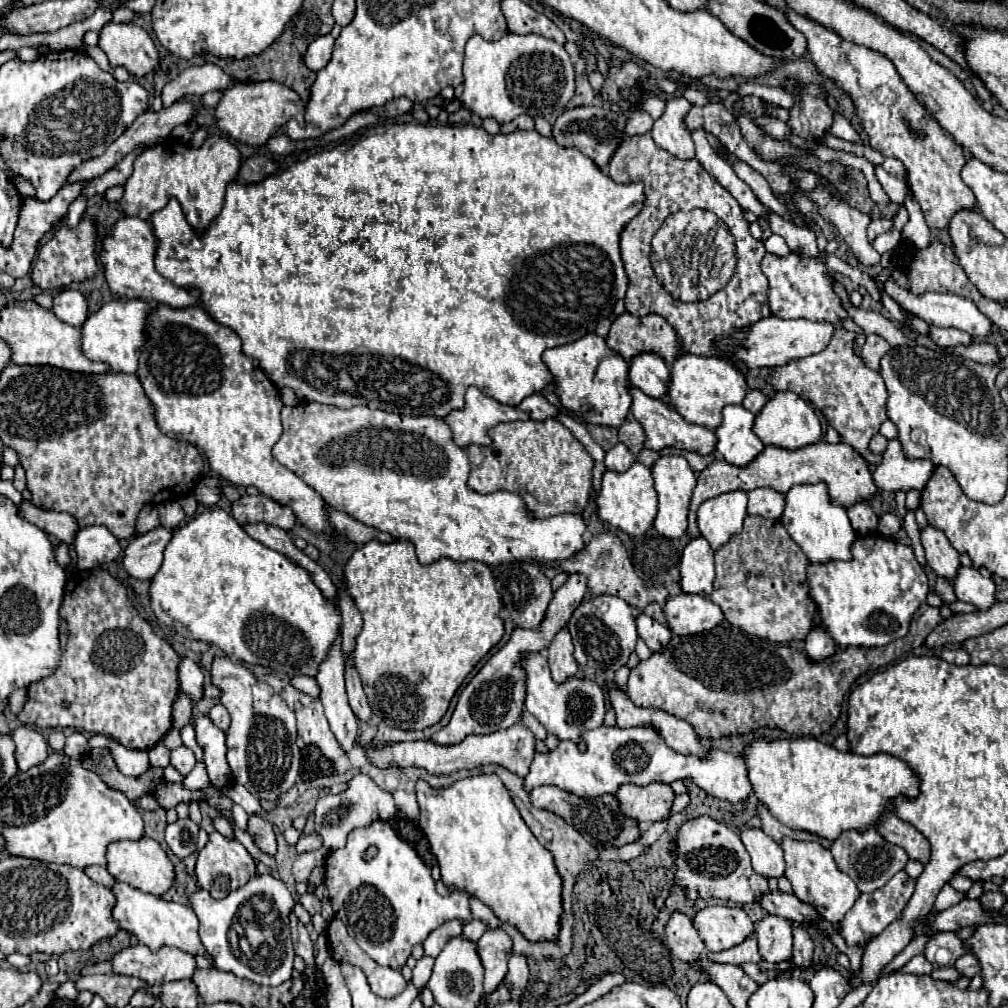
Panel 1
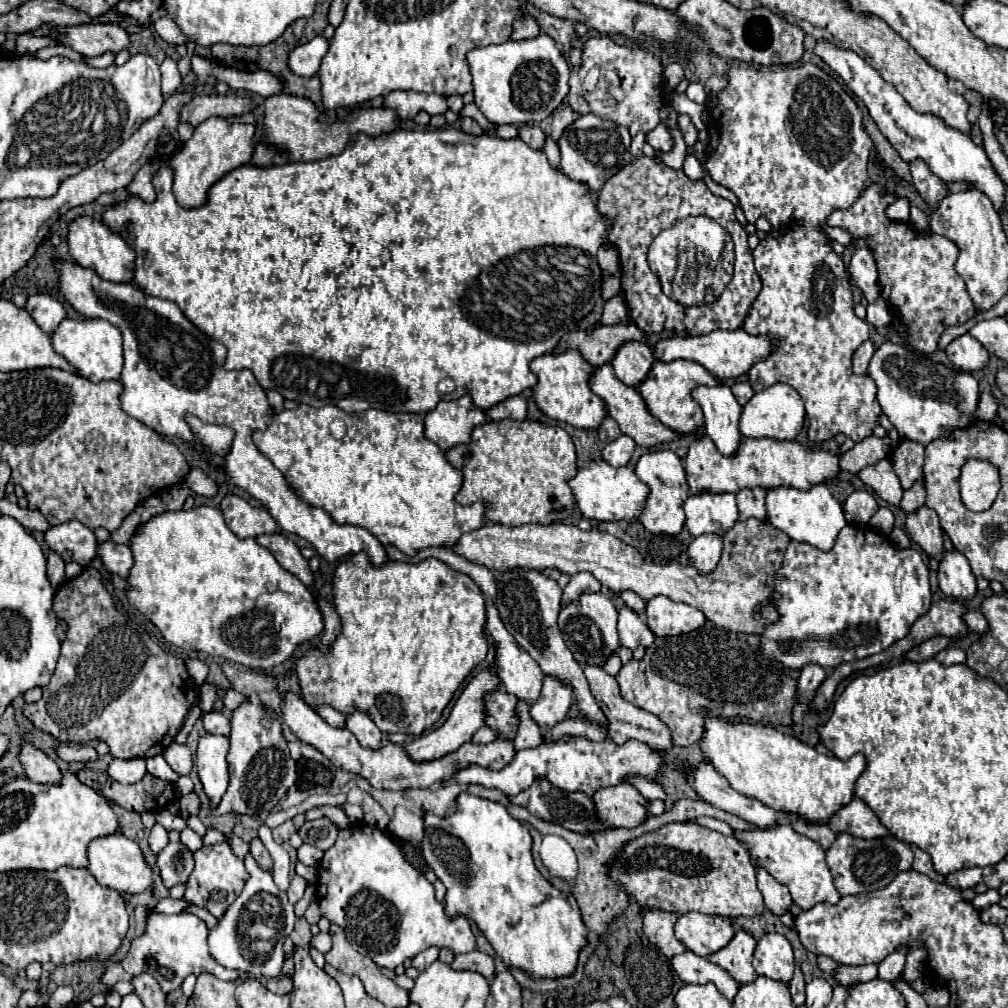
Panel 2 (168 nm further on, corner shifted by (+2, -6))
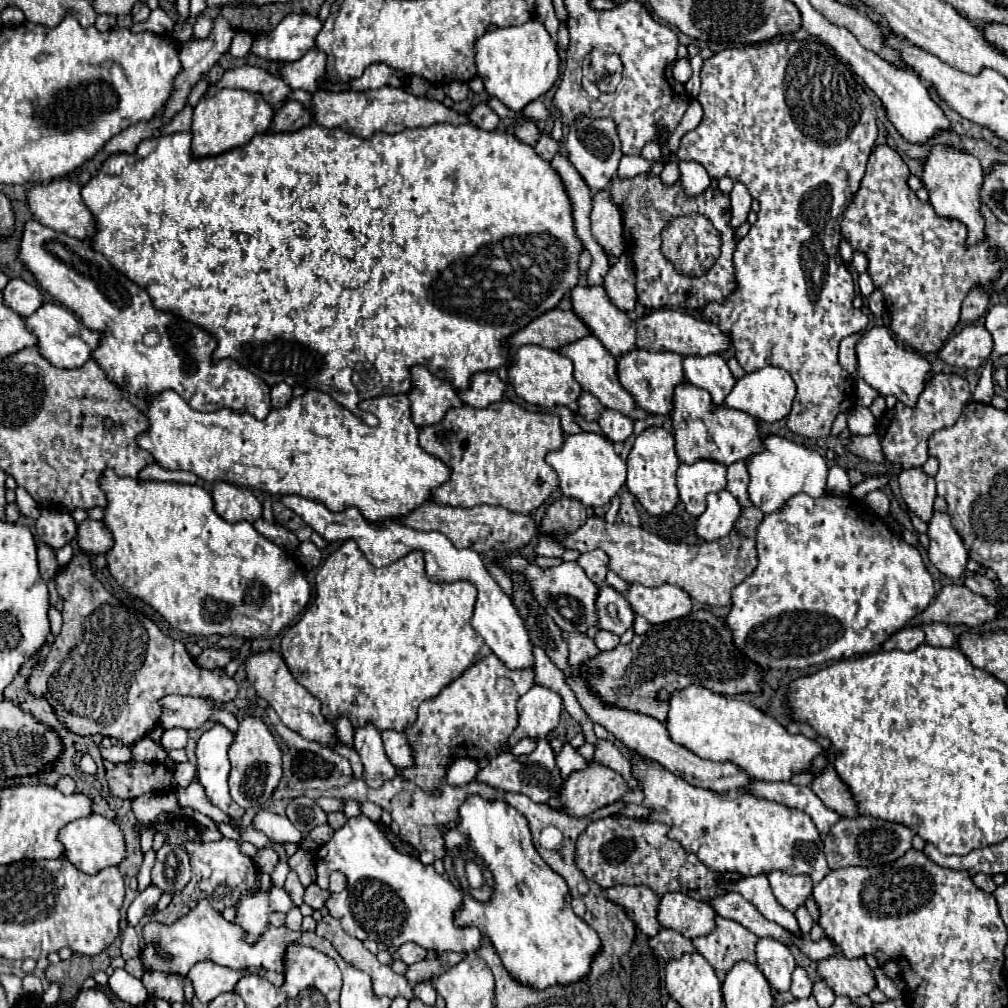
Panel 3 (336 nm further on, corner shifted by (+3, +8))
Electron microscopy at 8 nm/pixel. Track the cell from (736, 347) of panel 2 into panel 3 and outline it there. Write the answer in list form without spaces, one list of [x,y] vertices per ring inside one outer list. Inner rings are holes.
[[[655,310],[653,314],[647,314],[639,320],[637,324],[637,348],[643,350],[669,350],[669,352],[677,352],[677,354],[695,354],[695,356],[703,356],[703,354],[723,354],[727,352],[731,346],[731,334],[719,330],[719,326],[715,326],[713,322],[689,314],[689,312],[677,312],[677,310]]]

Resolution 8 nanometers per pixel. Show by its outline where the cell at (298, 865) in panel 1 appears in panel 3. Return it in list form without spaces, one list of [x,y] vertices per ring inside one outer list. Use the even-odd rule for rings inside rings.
[[[291,870],[289,872],[289,876],[287,876],[287,880],[285,880],[285,890],[287,890],[287,894],[291,896],[291,900],[293,900],[293,904],[295,906],[301,906],[303,904],[303,886],[301,886],[301,882],[299,882],[299,876]]]

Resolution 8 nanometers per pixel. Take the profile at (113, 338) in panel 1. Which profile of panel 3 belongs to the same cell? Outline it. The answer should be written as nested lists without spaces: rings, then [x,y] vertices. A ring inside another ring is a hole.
[[[51,302],[43,304],[33,316],[25,320],[25,324],[39,338],[41,354],[57,368],[81,368],[87,360],[93,358],[91,354],[93,350],[99,348],[99,342],[103,338],[103,332],[83,326],[81,318],[75,312],[71,312],[61,304],[51,304]]]

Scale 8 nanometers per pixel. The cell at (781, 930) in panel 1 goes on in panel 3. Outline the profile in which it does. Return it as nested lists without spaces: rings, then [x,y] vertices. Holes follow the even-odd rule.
[[[759,938],[755,952],[757,966],[763,970],[771,988],[777,992],[789,990],[791,974],[795,970],[795,960],[789,946],[775,938]]]

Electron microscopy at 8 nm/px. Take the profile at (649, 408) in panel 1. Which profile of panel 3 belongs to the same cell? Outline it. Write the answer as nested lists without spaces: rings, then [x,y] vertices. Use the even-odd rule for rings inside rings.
[[[585,336],[585,338],[561,348],[561,352],[567,358],[571,358],[573,368],[575,368],[575,380],[581,384],[581,388],[585,392],[591,392],[593,396],[597,396],[605,408],[617,410],[627,416],[637,408],[631,394],[627,394],[627,390],[623,390],[623,386],[619,386],[619,376],[615,374],[617,360],[613,358],[613,354],[609,350],[605,350],[605,346],[595,336]]]

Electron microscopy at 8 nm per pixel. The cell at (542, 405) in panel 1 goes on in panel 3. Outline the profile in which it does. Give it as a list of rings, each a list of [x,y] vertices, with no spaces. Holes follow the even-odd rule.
[[[481,372],[471,380],[471,388],[459,392],[459,398],[475,408],[487,408],[493,402],[503,400],[507,384],[499,378],[497,372]]]

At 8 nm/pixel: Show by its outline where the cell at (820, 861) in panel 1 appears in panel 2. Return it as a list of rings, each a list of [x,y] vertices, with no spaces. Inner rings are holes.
[[[776,824],[776,826],[764,828],[764,830],[760,830],[760,828],[734,830],[732,838],[736,838],[742,844],[742,848],[746,848],[746,852],[756,868],[764,868],[778,882],[788,886],[794,902],[802,910],[808,910],[818,902],[836,904],[836,900],[840,900],[840,894],[836,892],[836,886],[832,882],[832,874],[826,866],[824,848],[818,842],[794,832],[794,828],[790,824]]]

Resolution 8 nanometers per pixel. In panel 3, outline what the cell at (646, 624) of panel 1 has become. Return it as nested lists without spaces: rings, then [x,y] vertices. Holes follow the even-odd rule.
[[[607,584],[599,588],[597,614],[599,614],[599,628],[619,636],[627,628],[631,628],[635,620],[635,612],[631,610],[631,604],[627,602],[627,598]]]

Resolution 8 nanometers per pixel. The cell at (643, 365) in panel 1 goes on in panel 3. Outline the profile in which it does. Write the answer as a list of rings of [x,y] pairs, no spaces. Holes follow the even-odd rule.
[[[575,286],[571,292],[571,302],[573,302],[573,312],[591,328],[593,336],[597,336],[601,340],[601,344],[615,356],[619,358],[619,354],[627,354],[627,350],[635,350],[635,338],[637,338],[637,324],[619,308],[615,308],[603,286]]]

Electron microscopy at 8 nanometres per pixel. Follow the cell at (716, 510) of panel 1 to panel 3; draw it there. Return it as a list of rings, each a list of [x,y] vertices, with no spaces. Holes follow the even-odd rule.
[[[711,460],[681,464],[677,470],[679,498],[691,516],[701,516],[707,508],[707,494],[727,488],[727,468]]]

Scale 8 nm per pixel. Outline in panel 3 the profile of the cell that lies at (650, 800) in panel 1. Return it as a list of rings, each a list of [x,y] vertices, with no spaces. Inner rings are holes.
[[[593,762],[565,780],[561,800],[565,804],[565,812],[579,818],[621,800],[627,792],[629,786],[621,774]]]

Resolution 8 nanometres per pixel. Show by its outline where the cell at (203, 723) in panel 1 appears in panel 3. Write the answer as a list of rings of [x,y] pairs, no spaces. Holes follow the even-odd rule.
[[[215,724],[213,728],[205,730],[197,740],[197,778],[205,788],[207,798],[225,810],[233,820],[241,820],[243,810],[231,808],[233,800],[227,788],[229,776],[229,758],[227,748],[233,740],[233,734],[223,726]]]

